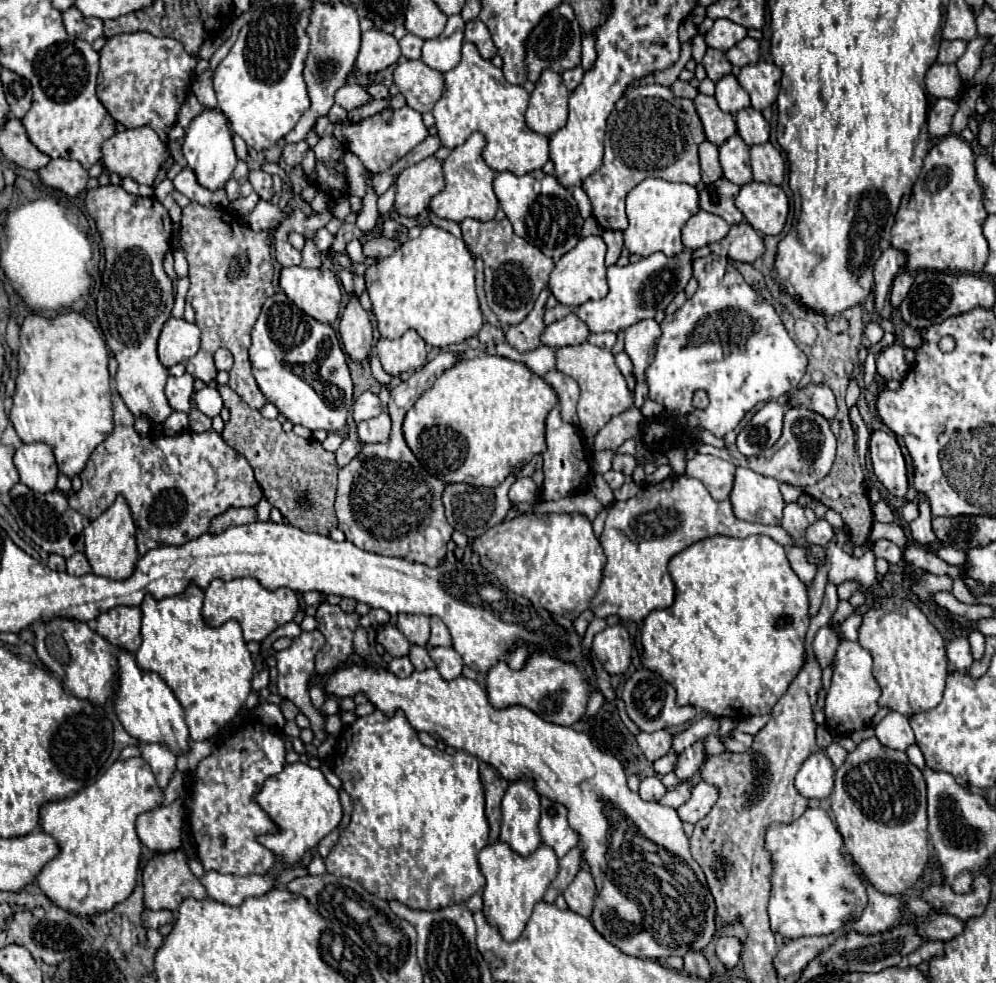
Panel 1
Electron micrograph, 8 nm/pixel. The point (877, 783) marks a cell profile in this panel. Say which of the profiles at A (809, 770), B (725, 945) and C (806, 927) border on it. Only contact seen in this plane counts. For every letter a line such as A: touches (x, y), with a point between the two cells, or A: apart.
A: touches (833, 784)
B: apart
C: touches (843, 846)

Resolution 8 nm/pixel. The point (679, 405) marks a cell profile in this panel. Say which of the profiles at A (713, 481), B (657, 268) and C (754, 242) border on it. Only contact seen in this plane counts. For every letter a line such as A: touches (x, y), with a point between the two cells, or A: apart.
A: apart
B: touches (691, 268)
C: touches (713, 254)

